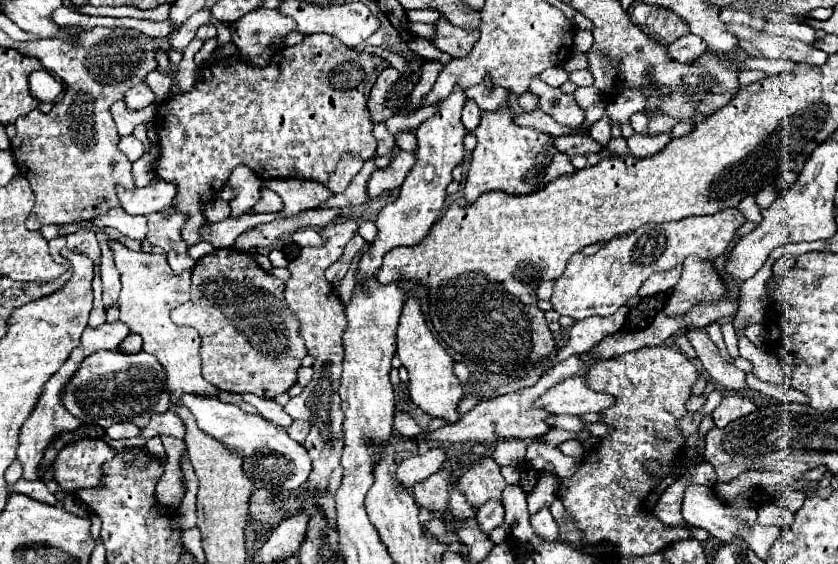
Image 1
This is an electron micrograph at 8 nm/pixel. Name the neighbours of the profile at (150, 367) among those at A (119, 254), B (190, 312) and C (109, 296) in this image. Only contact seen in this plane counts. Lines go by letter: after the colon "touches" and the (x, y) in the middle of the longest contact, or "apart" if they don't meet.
A: touches (164, 370)
B: apart
C: apart

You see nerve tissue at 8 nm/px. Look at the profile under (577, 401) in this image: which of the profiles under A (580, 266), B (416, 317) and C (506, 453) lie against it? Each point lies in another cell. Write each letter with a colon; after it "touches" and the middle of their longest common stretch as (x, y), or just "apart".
A: apart
B: apart
C: apart

